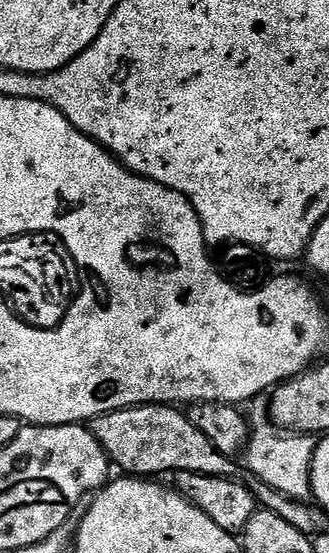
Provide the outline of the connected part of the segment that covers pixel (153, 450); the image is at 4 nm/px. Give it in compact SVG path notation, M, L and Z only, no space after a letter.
M140 404L121 411L108 412L90 421L89 429L108 453L110 461L139 478L157 478L159 474L178 472L230 477L232 461L215 450L207 436L178 407L168 404Z

